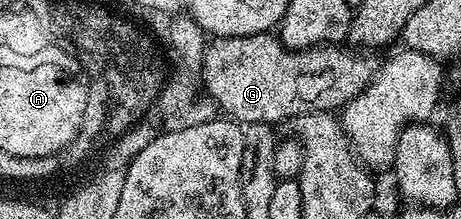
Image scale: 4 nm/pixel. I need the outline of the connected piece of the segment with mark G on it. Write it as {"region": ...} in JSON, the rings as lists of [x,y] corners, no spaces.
{"region":[[[271,32],[245,37],[212,37],[204,46],[202,80],[204,79],[204,85],[208,88],[207,96],[217,106],[220,104],[231,120],[244,125],[266,123],[275,126],[276,121],[288,123],[303,113],[326,113],[347,105],[350,99],[363,93],[376,76],[378,61],[372,57],[375,56],[371,52],[345,47],[340,43],[315,45],[312,49],[287,49],[280,42],[279,36]]]}

